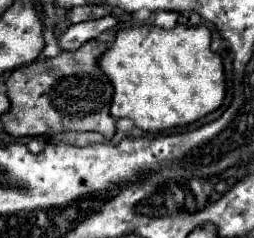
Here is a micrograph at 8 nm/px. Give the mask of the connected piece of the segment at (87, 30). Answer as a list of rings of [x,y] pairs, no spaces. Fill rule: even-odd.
[[[104,16],[98,20],[90,20],[90,22],[80,22],[80,24],[72,24],[60,38],[60,46],[64,50],[78,50],[84,42],[96,38],[98,34],[102,34],[104,30],[116,26],[120,20],[116,16]]]

